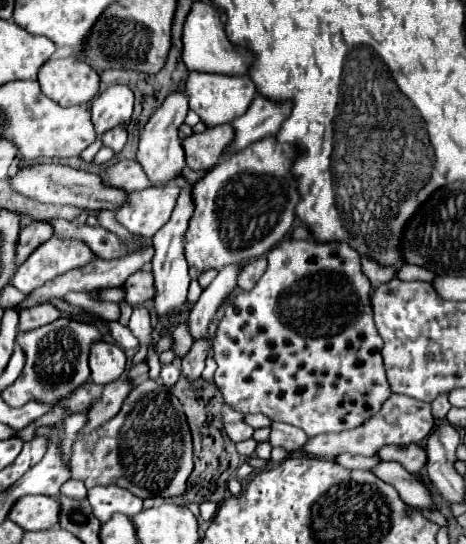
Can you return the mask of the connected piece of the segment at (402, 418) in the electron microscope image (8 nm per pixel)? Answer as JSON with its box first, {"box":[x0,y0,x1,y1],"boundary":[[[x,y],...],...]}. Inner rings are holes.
{"box":[304,393,435,459],"boundary":[[[392,393],[390,399],[380,407],[380,411],[376,415],[372,415],[366,423],[362,423],[362,425],[358,425],[356,429],[350,429],[350,431],[324,433],[324,435],[312,437],[306,443],[304,451],[308,455],[326,457],[326,459],[334,459],[338,453],[354,453],[354,455],[372,457],[384,445],[408,445],[408,443],[421,442],[433,431],[435,425],[430,403],[422,403],[418,399]]]}

